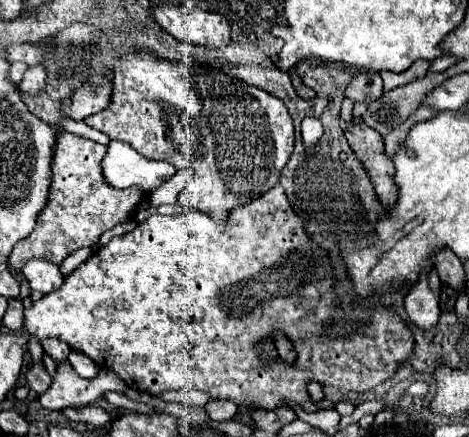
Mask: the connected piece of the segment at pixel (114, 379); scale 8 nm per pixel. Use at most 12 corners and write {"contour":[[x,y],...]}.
{"contour":[[59,361],[39,401],[45,409],[85,407],[103,391],[125,391],[125,383],[103,369],[95,379],[79,377]]}

